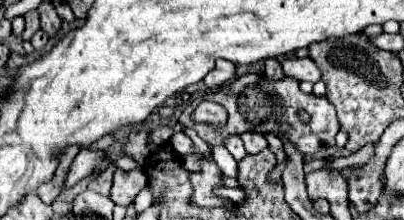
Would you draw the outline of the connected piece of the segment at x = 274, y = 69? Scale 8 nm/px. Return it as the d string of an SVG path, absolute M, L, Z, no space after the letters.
M270 57L270 59L266 59L264 63L266 63L266 75L270 75L270 79L278 79L280 75L284 75L284 71L282 71L282 63L280 63L278 59Z

